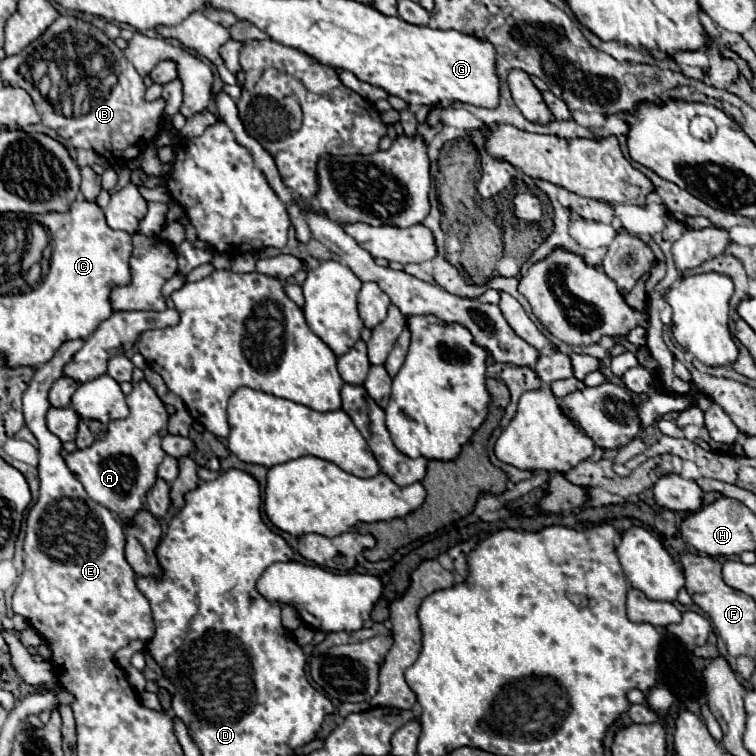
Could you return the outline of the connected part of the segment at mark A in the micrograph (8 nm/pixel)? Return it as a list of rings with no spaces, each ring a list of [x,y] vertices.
[[[147,380],[133,382],[133,390],[127,396],[127,406],[131,414],[125,420],[109,422],[107,432],[97,438],[89,448],[75,452],[61,450],[63,460],[83,484],[85,492],[95,502],[115,512],[121,524],[125,524],[129,516],[137,512],[137,508],[145,506],[145,492],[153,486],[153,480],[157,478],[157,468],[165,456],[161,448],[161,438],[167,434],[169,420],[165,404],[159,400]]]

